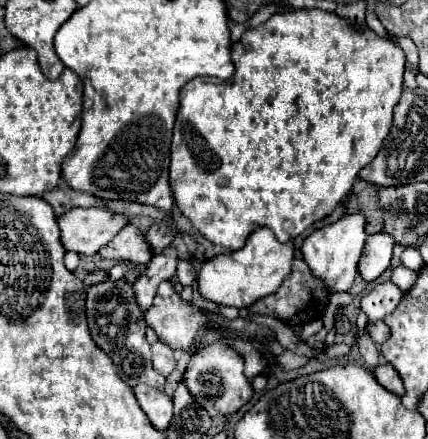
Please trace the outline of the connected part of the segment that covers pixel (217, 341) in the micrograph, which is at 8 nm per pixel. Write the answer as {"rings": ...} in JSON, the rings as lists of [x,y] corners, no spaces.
{"rings":[[[207,332],[199,342],[199,352],[187,364],[183,382],[193,398],[209,412],[209,416],[229,416],[253,398],[253,388],[243,376],[243,358],[221,340],[221,332]]]}

